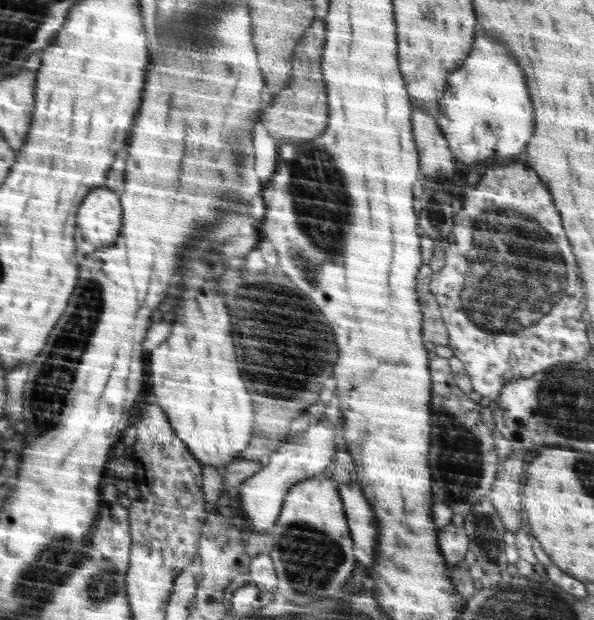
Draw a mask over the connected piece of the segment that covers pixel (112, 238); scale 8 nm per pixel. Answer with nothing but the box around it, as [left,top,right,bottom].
[79,187,121,249]

